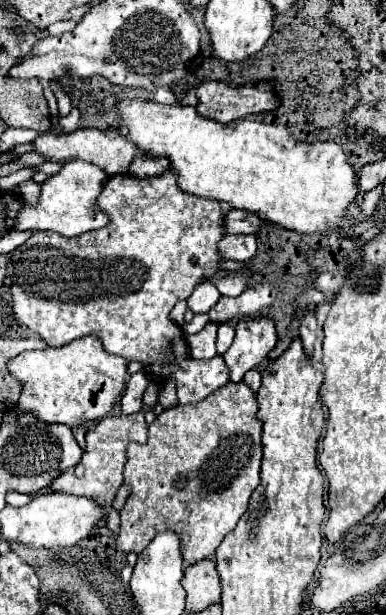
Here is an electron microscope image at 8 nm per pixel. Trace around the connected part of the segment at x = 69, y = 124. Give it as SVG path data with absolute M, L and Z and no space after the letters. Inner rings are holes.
M72 108L68 116L58 116L58 124L62 126L60 134L70 134L76 128L80 128L80 112L78 112L78 108Z

